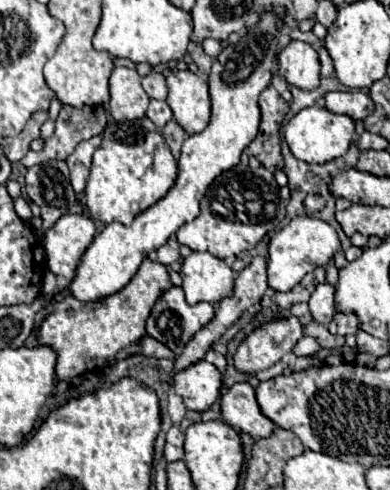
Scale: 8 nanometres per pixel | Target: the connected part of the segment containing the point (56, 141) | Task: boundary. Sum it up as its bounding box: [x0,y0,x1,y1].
[20,105,106,167]

